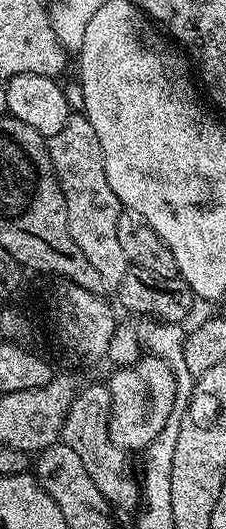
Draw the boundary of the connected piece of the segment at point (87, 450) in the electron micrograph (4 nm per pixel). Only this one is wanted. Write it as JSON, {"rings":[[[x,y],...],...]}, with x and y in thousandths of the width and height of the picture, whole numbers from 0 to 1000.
{"rings":[[[473,728],[389,730],[372,739],[358,735],[292,779],[274,832],[296,843],[327,847],[327,854],[345,854],[381,892],[398,892],[398,907],[434,915],[434,930],[451,930],[478,951],[518,966],[597,966],[624,955],[624,913],[611,909],[606,890],[584,890],[584,873],[566,868],[580,864],[487,832],[478,794],[491,786]]]}

